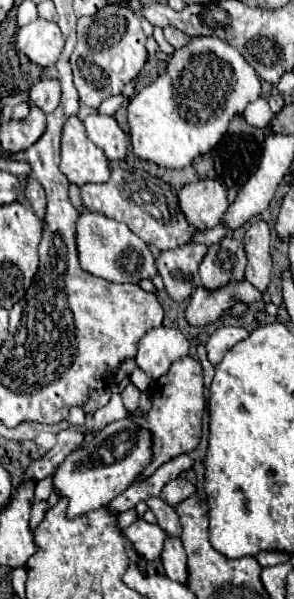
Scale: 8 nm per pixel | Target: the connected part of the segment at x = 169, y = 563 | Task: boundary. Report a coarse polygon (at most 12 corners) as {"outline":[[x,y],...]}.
{"outline":[[178,537],[162,551],[164,573],[186,583],[186,551]]}

